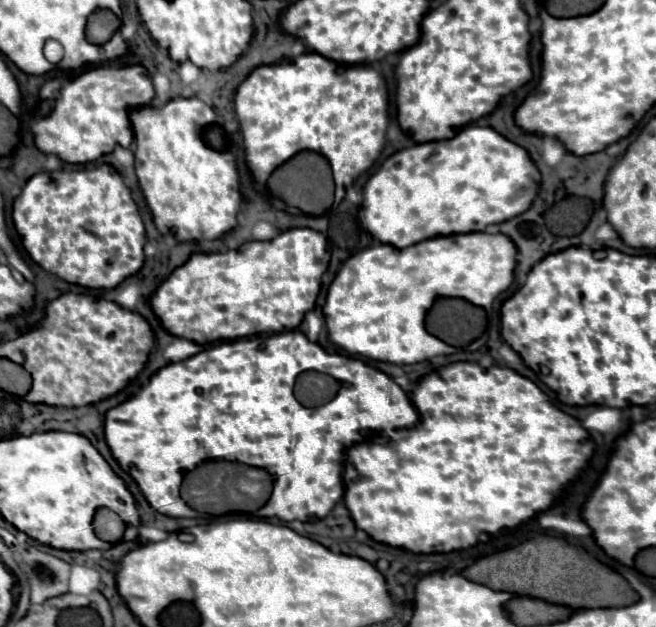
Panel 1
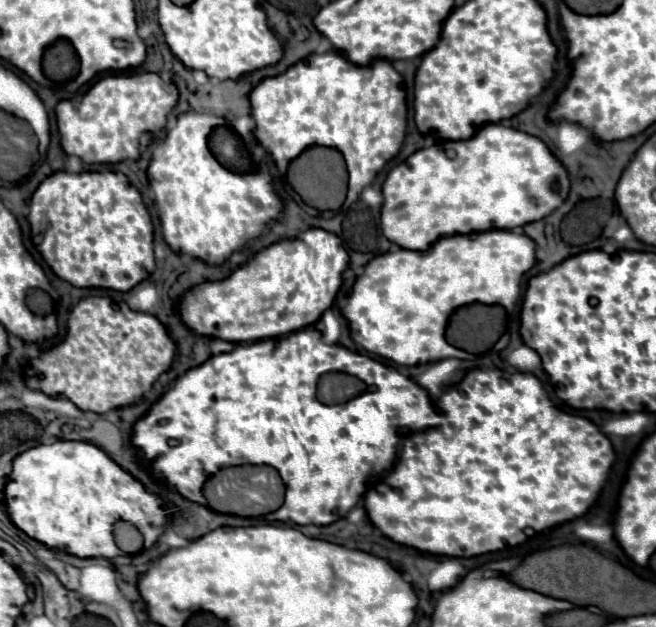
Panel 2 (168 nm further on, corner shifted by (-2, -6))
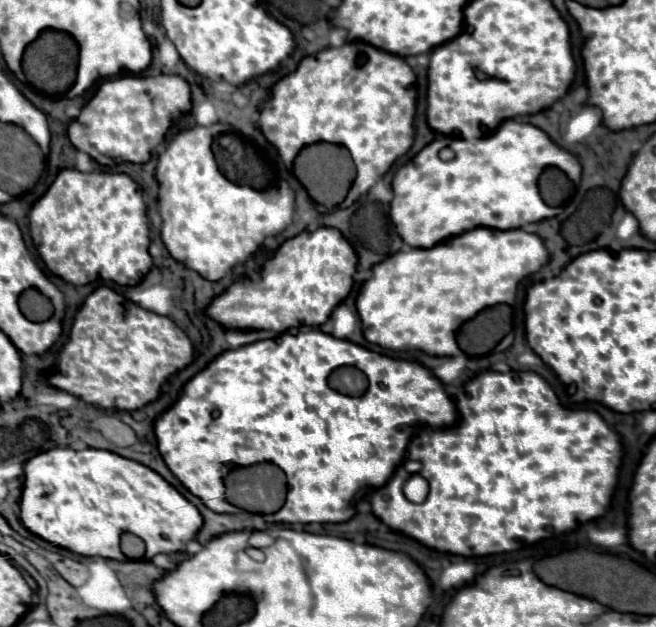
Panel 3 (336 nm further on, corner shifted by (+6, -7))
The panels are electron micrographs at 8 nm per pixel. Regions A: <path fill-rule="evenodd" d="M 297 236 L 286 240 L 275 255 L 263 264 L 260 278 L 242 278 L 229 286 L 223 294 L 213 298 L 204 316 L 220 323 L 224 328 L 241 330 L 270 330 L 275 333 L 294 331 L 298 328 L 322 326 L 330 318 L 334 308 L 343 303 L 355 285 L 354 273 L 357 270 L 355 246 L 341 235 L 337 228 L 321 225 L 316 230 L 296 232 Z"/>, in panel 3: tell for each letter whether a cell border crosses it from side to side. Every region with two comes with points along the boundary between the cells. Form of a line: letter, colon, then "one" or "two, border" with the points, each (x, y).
A: one

